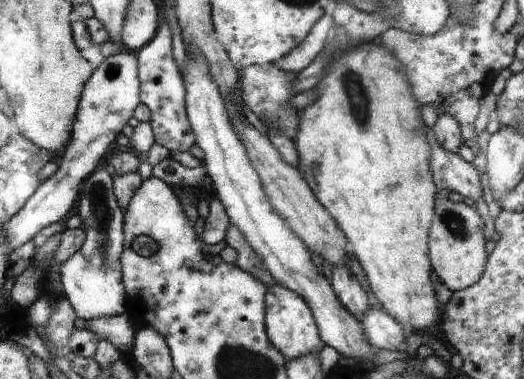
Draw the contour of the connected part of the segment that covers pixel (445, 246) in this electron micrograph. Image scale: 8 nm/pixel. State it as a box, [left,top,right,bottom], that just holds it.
[430,194,487,291]

